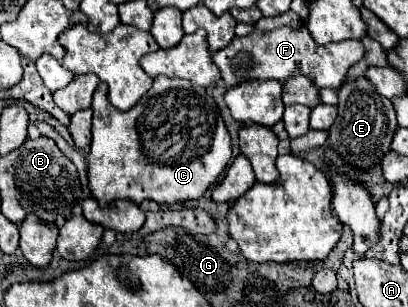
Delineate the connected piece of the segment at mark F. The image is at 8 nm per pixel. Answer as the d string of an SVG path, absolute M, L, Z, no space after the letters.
M306 25L302 27L280 27L274 31L254 31L246 37L234 37L232 43L212 55L220 75L228 87L236 87L246 81L268 81L286 79L294 73L304 73L316 81L318 87L338 89L344 75L364 55L360 41L340 41L328 45L316 45Z

